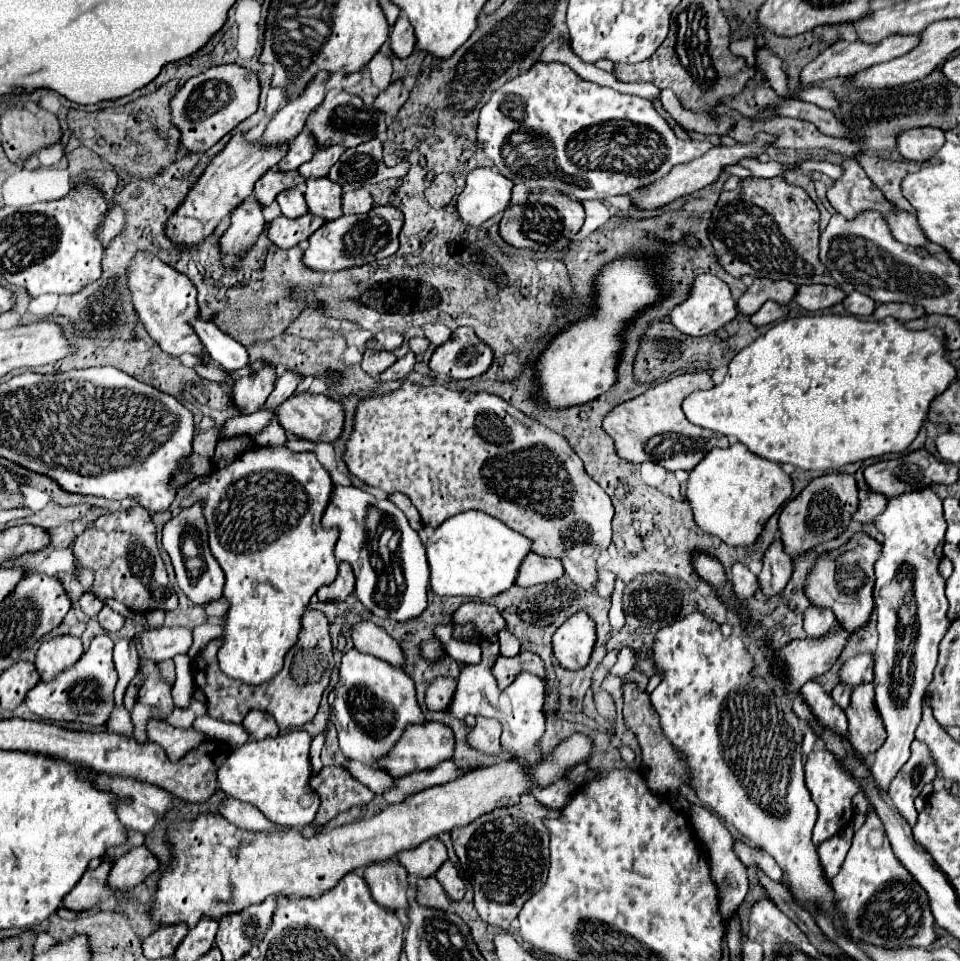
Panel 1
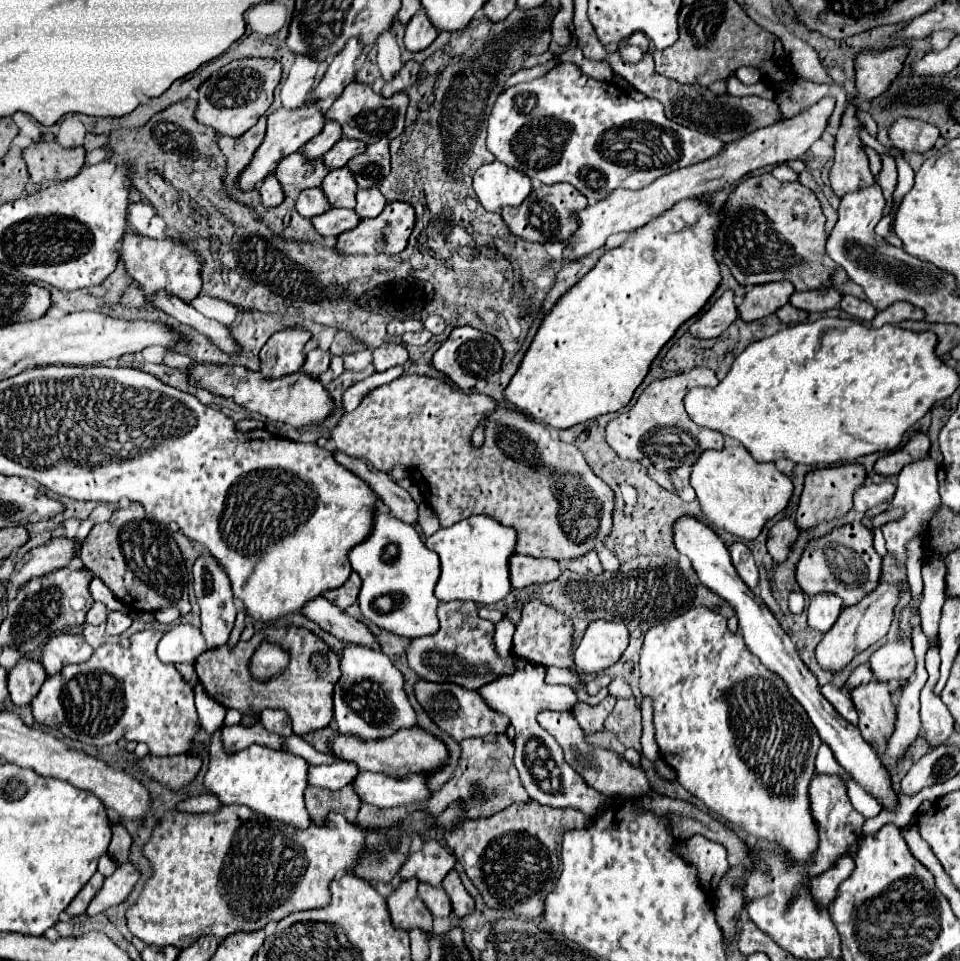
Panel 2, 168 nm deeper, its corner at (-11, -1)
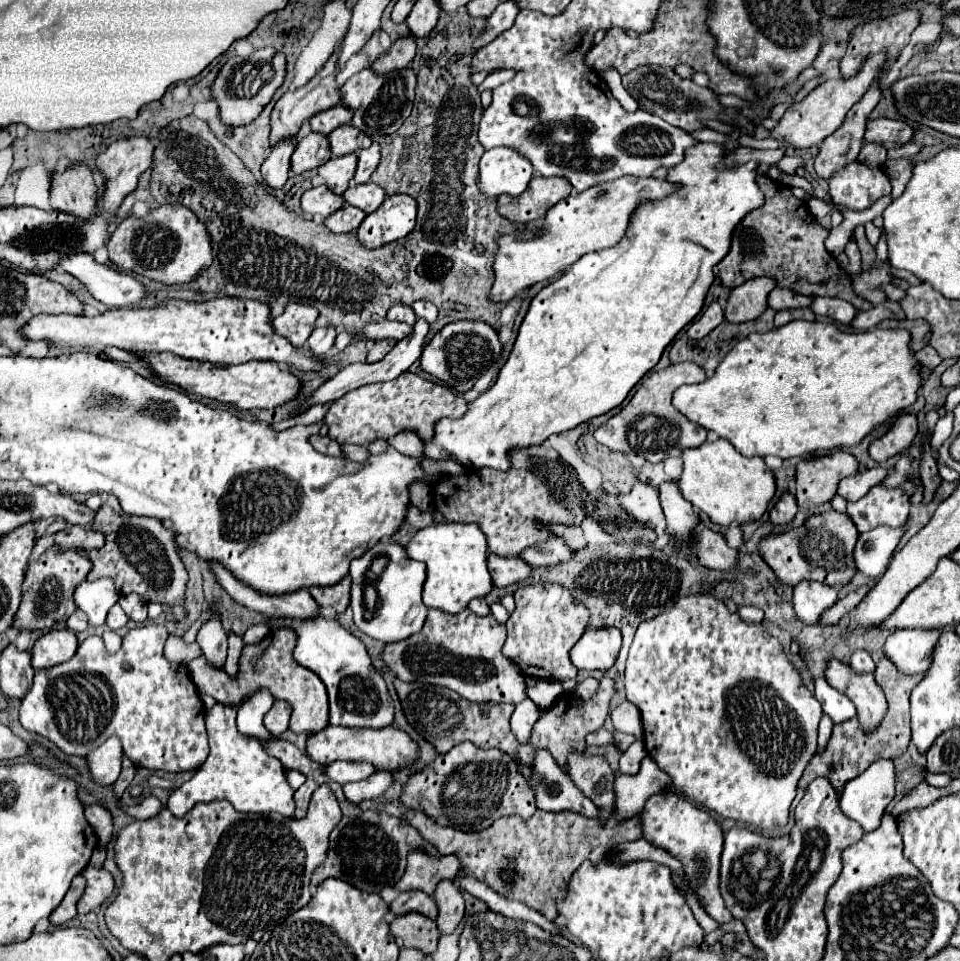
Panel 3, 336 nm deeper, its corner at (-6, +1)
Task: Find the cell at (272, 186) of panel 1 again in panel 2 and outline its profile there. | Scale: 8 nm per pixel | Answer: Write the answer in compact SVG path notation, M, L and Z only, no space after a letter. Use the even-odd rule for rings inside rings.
M294 153L292 157L286 157L276 167L276 179L280 181L286 197L292 191L304 191L308 187L320 187L326 173L328 173L328 169L324 171L322 159L306 161L300 153Z

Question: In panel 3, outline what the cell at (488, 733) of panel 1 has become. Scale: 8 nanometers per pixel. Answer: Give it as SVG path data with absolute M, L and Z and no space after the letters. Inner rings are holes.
M459 743L447 755L439 755L431 765L413 773L405 783L399 799L407 809L429 815L443 827L457 831L483 831L505 815L521 815L529 819L535 811L535 793L527 787L513 759L497 749L479 749L471 743Z

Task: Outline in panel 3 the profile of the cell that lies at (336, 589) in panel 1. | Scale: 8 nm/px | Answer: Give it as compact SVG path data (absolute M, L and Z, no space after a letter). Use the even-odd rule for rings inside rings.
M347 575L335 585L311 587L309 593L319 603L319 607L333 607L337 613L343 613L349 607L349 589L351 589L351 577Z

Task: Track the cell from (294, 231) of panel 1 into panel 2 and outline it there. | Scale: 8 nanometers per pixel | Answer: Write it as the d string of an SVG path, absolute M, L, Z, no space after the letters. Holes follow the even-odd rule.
M328 209L326 213L312 217L312 225L322 237L336 237L338 233L356 227L356 221L360 221L360 217L352 209Z

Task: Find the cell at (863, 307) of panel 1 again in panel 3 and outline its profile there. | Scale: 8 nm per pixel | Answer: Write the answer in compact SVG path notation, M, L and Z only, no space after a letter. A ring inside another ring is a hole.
M813 297L811 309L817 315L831 317L833 321L843 323L843 325L849 325L857 313L857 309L851 303L847 303L843 299L831 299L831 297Z

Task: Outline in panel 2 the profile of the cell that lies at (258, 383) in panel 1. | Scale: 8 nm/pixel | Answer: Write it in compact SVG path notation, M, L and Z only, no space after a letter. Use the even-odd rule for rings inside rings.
M284 329L274 333L260 351L262 377L276 379L300 371L304 363L304 345L310 339L308 331Z

